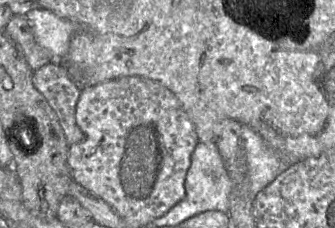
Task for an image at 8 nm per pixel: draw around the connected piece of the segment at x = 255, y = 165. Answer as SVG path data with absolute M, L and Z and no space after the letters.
M242 125L242 140L247 163L247 191L254 200L256 195L274 179L287 169L287 164L282 161L279 154L272 149L250 126Z

